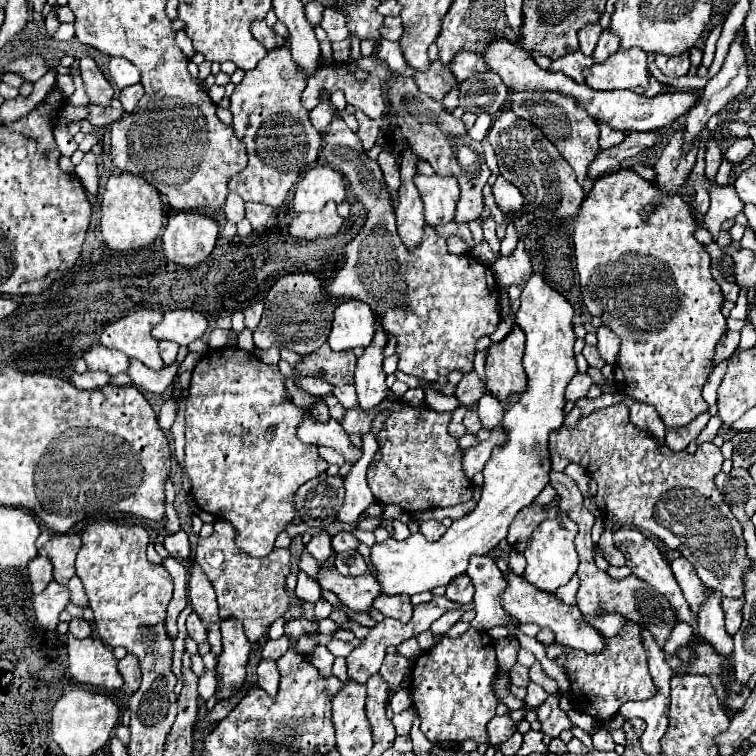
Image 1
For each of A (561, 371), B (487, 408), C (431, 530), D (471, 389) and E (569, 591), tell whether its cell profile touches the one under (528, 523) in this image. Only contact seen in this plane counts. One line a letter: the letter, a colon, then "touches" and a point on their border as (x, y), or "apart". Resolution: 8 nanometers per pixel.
A: touches (515, 516)
B: apart
C: apart
D: apart
E: apart

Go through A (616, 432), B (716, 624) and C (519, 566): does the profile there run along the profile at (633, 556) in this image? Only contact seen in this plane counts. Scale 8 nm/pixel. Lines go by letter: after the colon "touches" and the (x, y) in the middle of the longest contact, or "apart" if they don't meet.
A: touches (616, 547)
B: touches (697, 628)
C: apart

